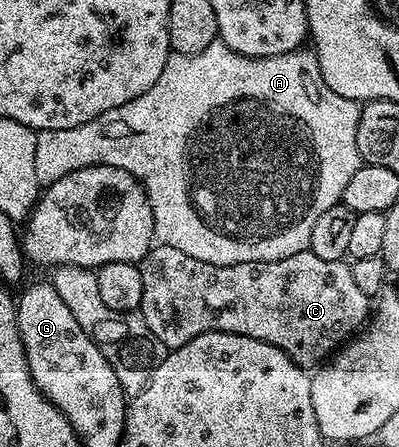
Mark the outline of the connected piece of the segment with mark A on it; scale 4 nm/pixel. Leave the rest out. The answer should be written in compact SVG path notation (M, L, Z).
M215 41L212 45L208 45L208 49L204 49L201 53L195 55L176 55L171 53L168 61L164 65L164 73L160 73L160 77L156 77L156 85L152 85L152 89L148 89L148 93L140 93L140 97L136 97L132 101L128 101L128 105L120 105L116 109L108 109L108 113L100 113L100 117L96 117L92 121L84 121L84 125L76 125L76 129L56 129L55 131L39 131L36 137L36 181L39 185L49 185L60 181L60 177L64 177L68 173L72 173L76 169L84 169L85 167L95 167L103 163L104 165L112 165L116 169L124 169L128 173L132 173L132 177L136 177L146 191L146 196L150 202L152 209L152 217L154 218L154 237L159 244L171 247L172 249L180 249L180 253L188 253L188 257L196 257L196 261L208 261L212 265L236 265L237 263L267 263L268 261L276 261L284 258L284 247L298 247L305 251L309 248L310 238L312 237L312 225L316 225L316 220L323 215L327 209L339 206L342 202L342 194L344 193L344 185L348 185L348 181L352 177L352 173L356 173L356 169L363 166L364 160L360 149L356 145L356 133L358 132L358 122L362 116L362 107L359 100L349 99L348 97L340 97L340 93L336 93L332 89L328 89L328 85L324 81L324 77L320 73L320 65L318 64L317 55L306 49L289 51L288 53L280 53L276 57L260 57L259 59L249 59L240 53L236 53L232 49L228 49L228 45L221 41Z

